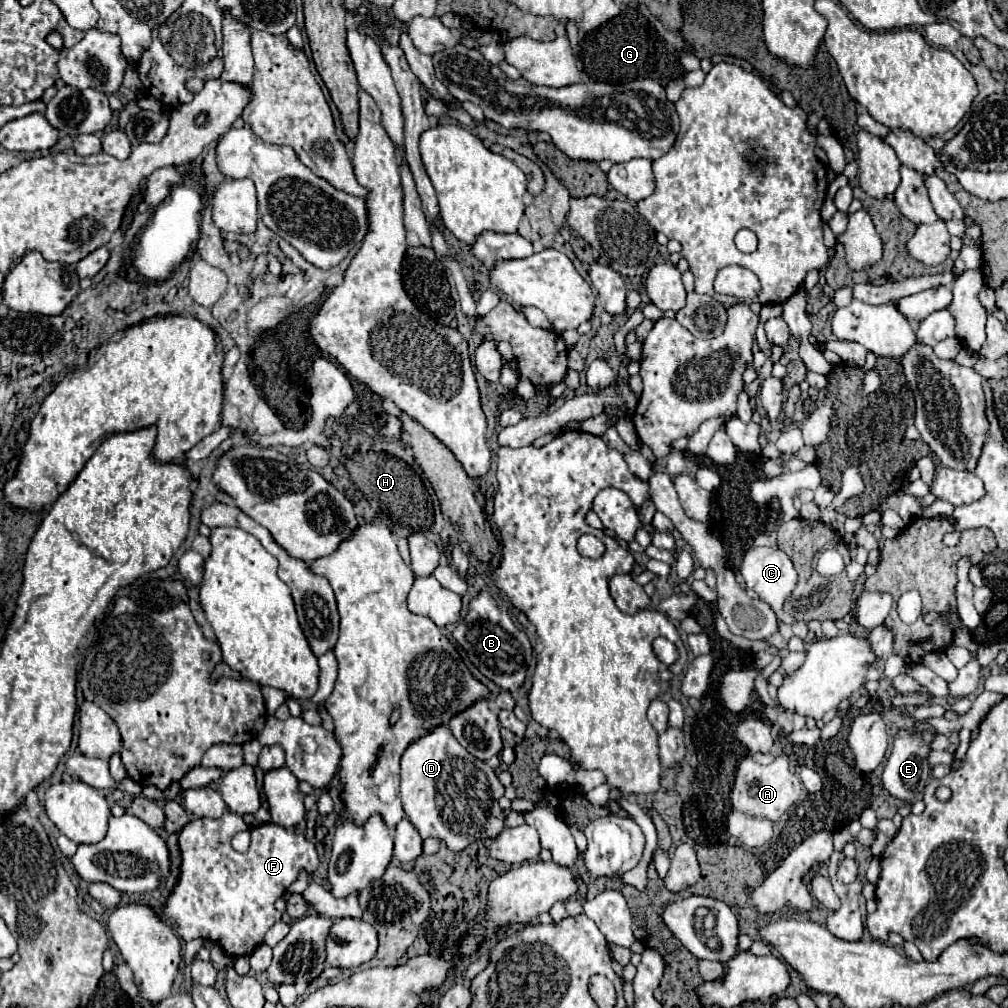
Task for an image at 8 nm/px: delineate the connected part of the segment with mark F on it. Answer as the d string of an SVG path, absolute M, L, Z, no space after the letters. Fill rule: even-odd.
M231 811L219 819L205 819L205 817L191 819L179 833L179 851L181 851L179 879L165 899L163 913L169 921L177 925L177 935L183 941L191 941L197 937L209 939L213 943L219 943L229 957L251 955L255 947L263 943L263 937L269 931L269 927L281 921L281 913L275 909L275 901L297 879L301 869L313 873L319 867L315 845L309 843L303 835L289 833L287 829L275 823L247 827L245 821ZM245 829L249 829L251 833L251 845L245 853L237 853L231 847L231 837Z

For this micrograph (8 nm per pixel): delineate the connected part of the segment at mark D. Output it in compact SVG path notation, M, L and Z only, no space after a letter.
M445 725L411 743L401 757L401 801L407 819L423 839L441 839L451 851L463 851L479 839L493 839L505 829L505 813L497 803L503 797L503 791L505 787L497 779L495 771L485 761L475 759L465 747L461 747Z

